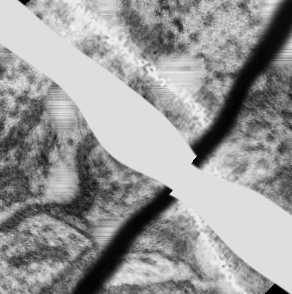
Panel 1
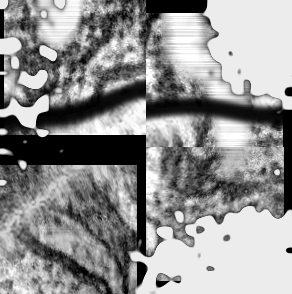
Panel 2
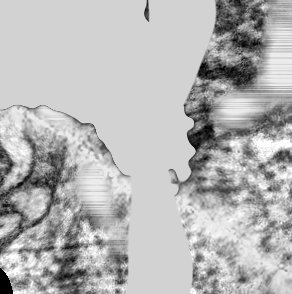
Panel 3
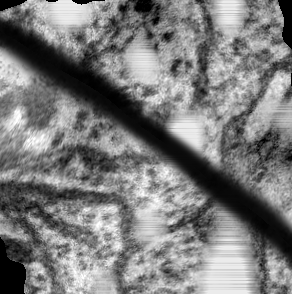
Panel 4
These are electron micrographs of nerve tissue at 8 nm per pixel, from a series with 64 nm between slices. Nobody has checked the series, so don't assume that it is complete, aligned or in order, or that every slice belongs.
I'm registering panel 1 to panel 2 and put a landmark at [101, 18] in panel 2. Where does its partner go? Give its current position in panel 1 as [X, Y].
[41, 97]

